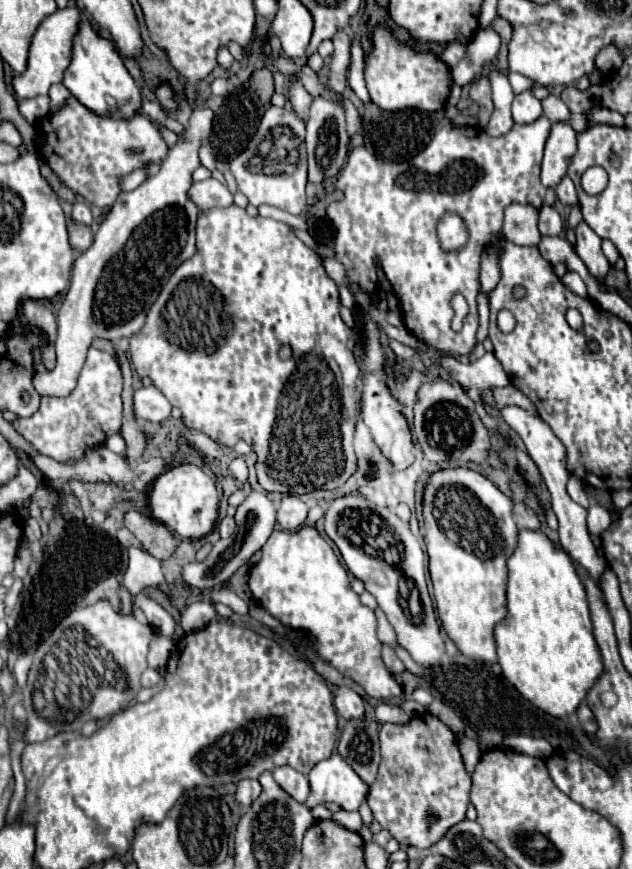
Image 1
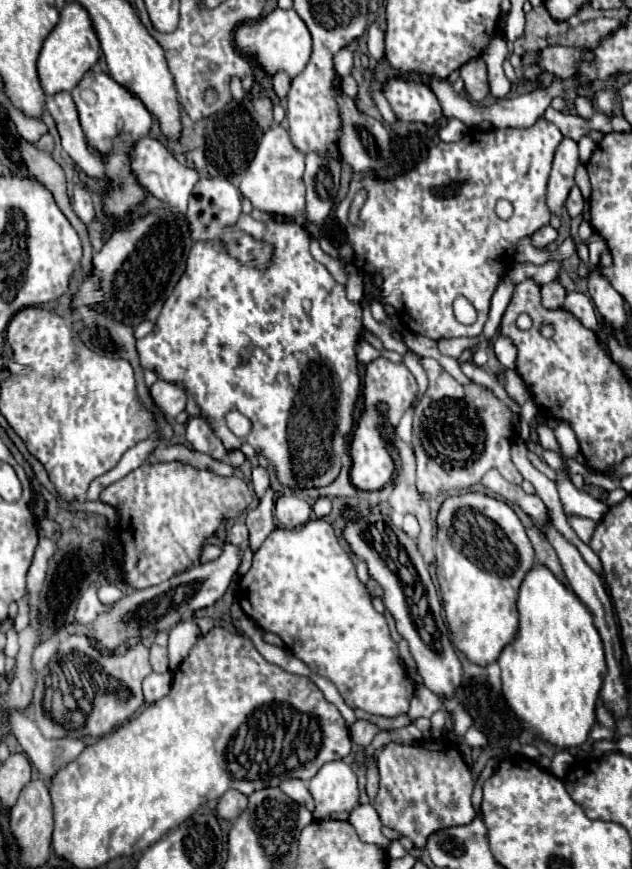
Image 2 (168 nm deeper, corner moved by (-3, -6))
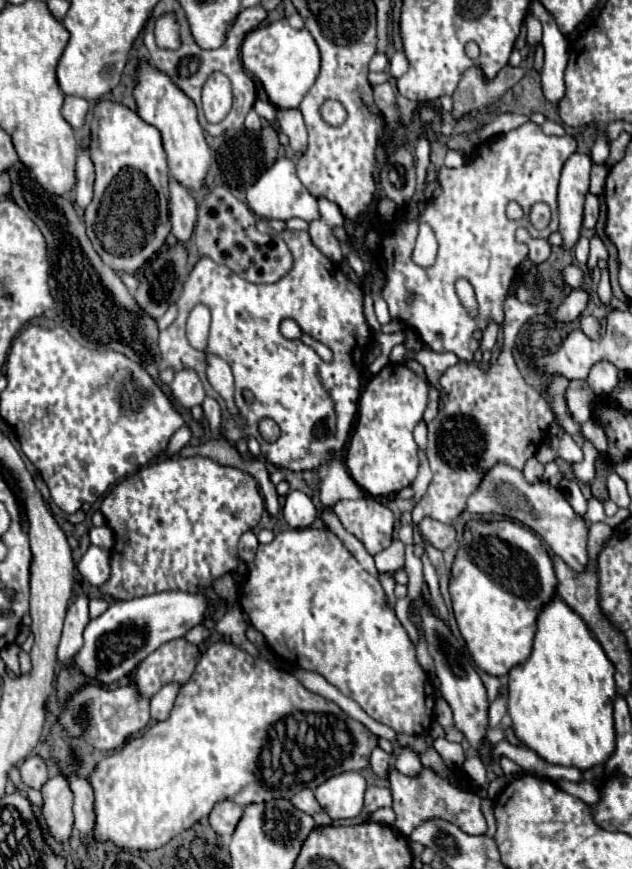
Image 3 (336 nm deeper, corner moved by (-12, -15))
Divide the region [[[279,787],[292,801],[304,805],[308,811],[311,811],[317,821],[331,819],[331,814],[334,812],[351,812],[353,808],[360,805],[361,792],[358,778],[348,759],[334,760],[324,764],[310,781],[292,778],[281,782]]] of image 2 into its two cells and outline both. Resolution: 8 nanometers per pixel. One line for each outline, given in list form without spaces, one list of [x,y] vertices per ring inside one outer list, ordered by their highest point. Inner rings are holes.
[[[348,759],[334,760],[324,764],[318,770],[318,773],[310,781],[306,782],[306,785],[307,791],[314,799],[315,807],[311,814],[317,821],[331,819],[331,814],[334,812],[351,812],[353,808],[357,808],[360,805],[361,792],[358,778]]]
[[[297,778],[284,780],[281,782],[280,790],[287,794],[292,801],[296,801],[297,804],[304,805],[308,811],[313,811],[314,799],[309,791],[307,791],[306,782]]]

